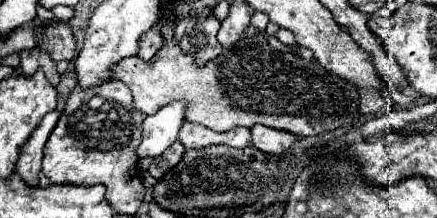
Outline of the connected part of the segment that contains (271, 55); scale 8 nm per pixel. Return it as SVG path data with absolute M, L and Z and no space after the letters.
M162 24L164 46L150 62L142 62L138 56L124 58L112 66L112 80L124 82L132 90L134 108L142 114L156 114L162 106L174 100L186 100L186 122L198 122L214 132L226 132L236 126L252 128L254 124L264 124L276 130L288 130L296 136L316 136L342 124L348 124L350 116L358 116L358 92L346 80L328 74L318 62L308 62L292 52L272 50L268 44L250 44L242 48L224 50L216 60L208 62L204 68L196 68L188 54L184 54L172 40L174 24Z

